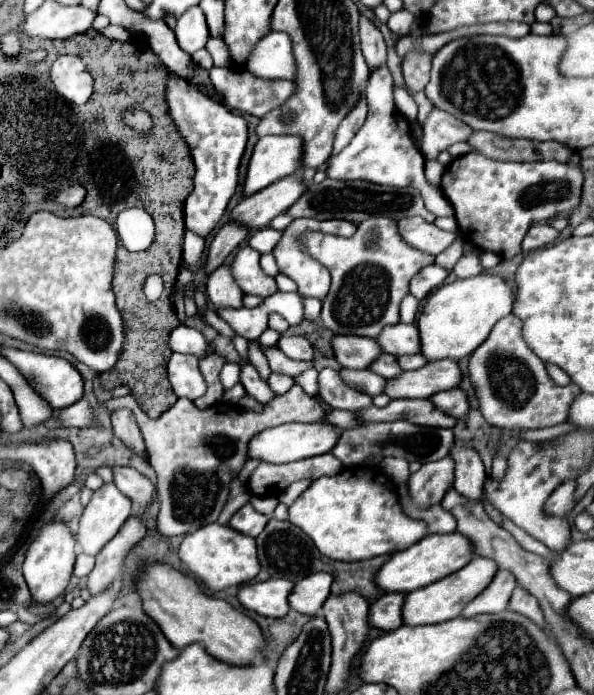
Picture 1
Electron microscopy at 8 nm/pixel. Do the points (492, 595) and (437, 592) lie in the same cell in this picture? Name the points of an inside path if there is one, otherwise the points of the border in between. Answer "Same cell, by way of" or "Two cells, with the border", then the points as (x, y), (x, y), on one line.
Two cells, with the border (460, 617), (463, 608), (489, 586), (500, 569)

